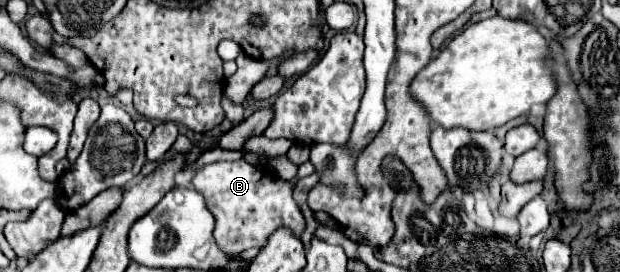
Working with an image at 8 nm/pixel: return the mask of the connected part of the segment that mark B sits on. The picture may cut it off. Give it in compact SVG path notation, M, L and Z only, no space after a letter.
M245 159L205 165L195 173L193 185L195 191L203 195L207 209L215 217L213 235L219 243L219 249L229 255L237 255L249 247L263 247L263 243L267 243L267 235L281 225L295 231L295 235L301 235L305 229L305 219L291 197L293 185L277 179L275 175L267 175Z

